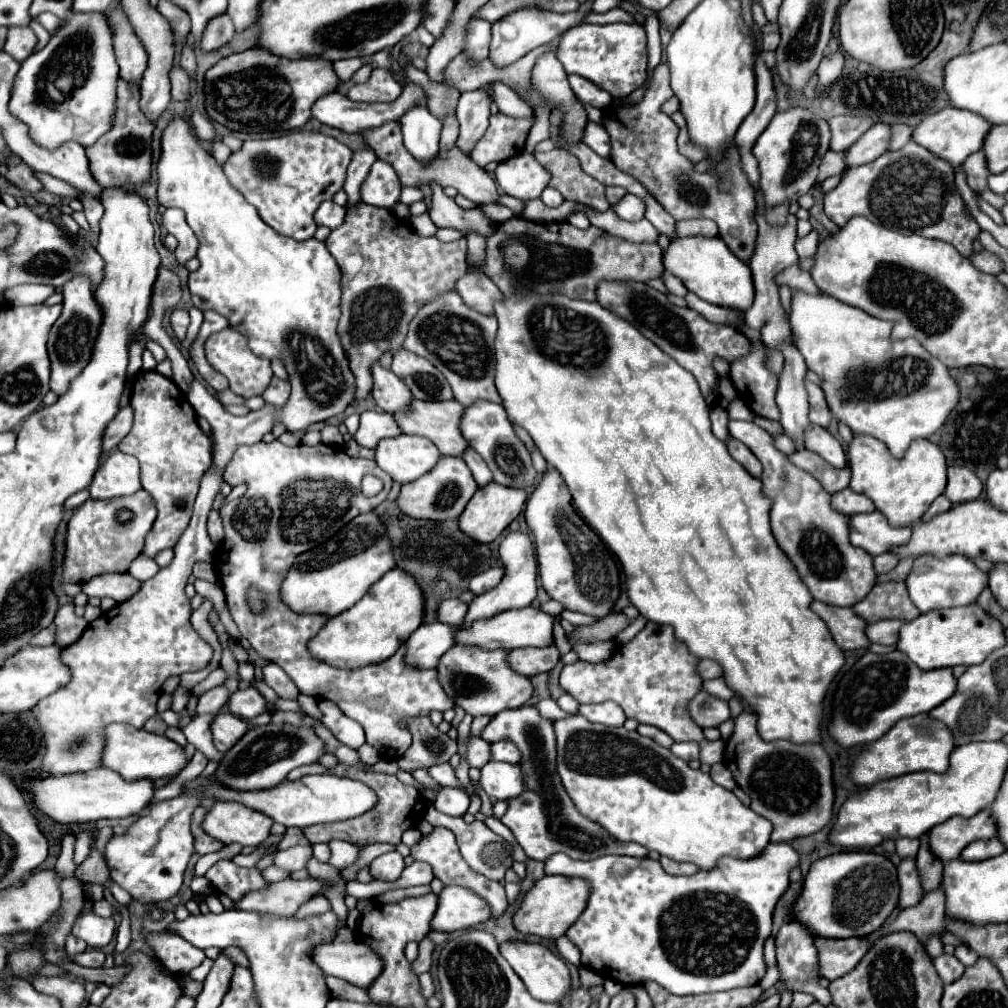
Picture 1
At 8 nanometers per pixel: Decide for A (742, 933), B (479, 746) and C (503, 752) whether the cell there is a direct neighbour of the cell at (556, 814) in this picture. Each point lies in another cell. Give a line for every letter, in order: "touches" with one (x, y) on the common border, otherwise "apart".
A: touches (593, 858)
B: touches (485, 740)
C: touches (514, 744)

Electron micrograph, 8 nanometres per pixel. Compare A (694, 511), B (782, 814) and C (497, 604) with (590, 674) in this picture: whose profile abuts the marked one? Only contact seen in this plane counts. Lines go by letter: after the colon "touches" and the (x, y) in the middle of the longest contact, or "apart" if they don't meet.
A: touches (675, 637)
B: touches (724, 752)
C: apart

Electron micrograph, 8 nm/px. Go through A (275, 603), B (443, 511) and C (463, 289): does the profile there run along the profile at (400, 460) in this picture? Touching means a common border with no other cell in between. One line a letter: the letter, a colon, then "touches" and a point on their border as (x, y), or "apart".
A: touches (383, 470)
B: touches (424, 473)
C: apart

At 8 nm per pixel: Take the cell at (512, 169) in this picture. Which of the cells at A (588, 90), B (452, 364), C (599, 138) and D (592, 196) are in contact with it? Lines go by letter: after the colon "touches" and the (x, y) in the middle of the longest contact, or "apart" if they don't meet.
A: apart
B: apart
C: apart
D: touches (544, 168)

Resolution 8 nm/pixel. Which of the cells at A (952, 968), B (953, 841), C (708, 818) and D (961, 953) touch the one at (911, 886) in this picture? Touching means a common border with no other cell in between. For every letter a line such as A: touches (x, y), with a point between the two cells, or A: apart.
A: apart
B: apart
C: apart
D: apart

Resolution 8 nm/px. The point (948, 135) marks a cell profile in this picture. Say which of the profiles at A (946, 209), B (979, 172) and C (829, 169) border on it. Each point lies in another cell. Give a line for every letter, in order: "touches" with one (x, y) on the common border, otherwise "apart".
A: touches (932, 153)
B: touches (968, 156)
C: apart

